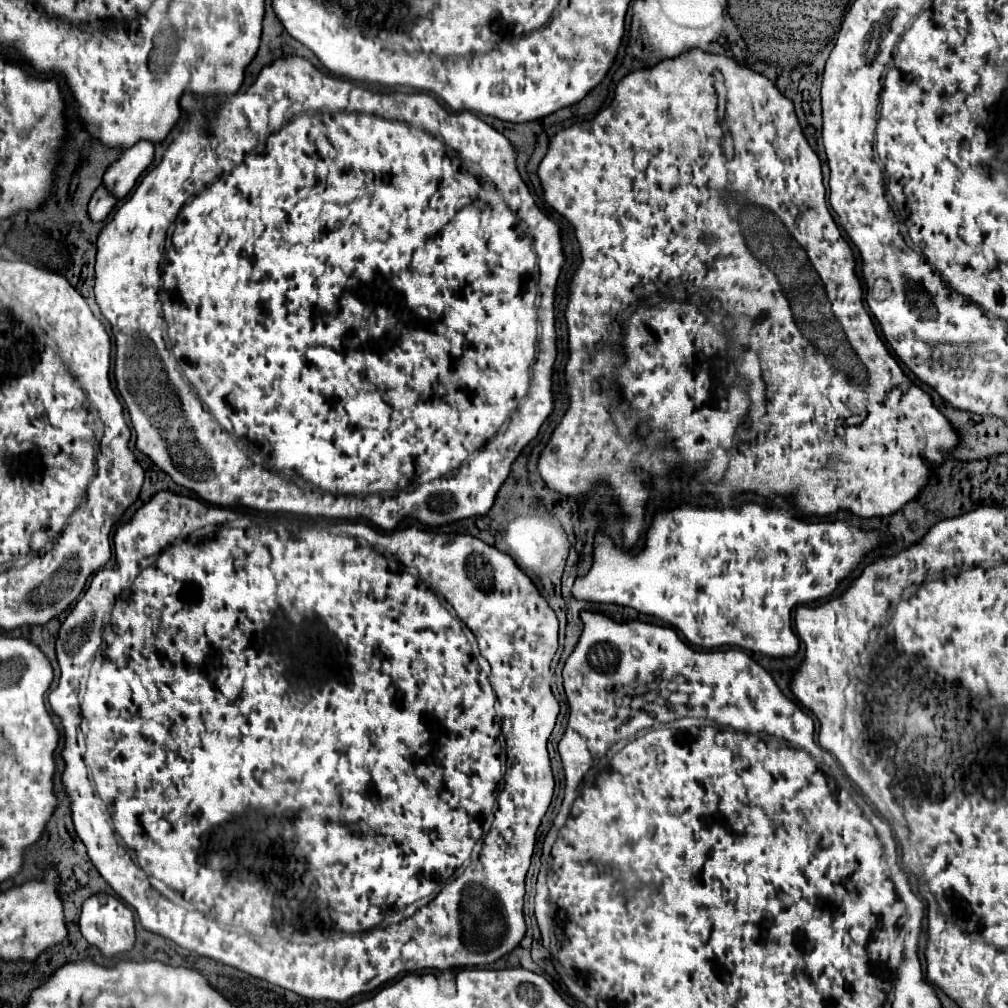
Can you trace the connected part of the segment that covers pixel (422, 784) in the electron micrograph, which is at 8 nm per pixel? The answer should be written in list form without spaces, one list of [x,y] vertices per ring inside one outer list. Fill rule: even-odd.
[[[172,491],[156,493],[132,515],[130,521],[116,529],[114,569],[98,570],[95,573],[92,583],[76,601],[60,627],[60,635],[56,639],[56,655],[62,675],[58,687],[50,693],[48,699],[52,709],[60,717],[66,735],[62,751],[66,769],[62,775],[62,783],[72,799],[72,821],[78,837],[88,849],[94,867],[110,883],[110,887],[138,913],[144,929],[172,939],[188,951],[216,959],[224,965],[232,965],[252,977],[264,979],[272,985],[316,1001],[330,999],[342,1003],[354,995],[378,989],[400,973],[440,971],[450,975],[454,969],[460,967],[478,967],[498,961],[502,955],[518,947],[526,933],[526,923],[522,915],[524,879],[534,853],[536,831],[554,791],[546,743],[560,713],[560,703],[550,689],[550,663],[558,649],[556,613],[550,609],[548,601],[538,593],[536,585],[528,579],[528,575],[520,571],[510,555],[500,553],[496,547],[486,545],[472,535],[446,535],[426,531],[416,525],[396,531],[380,531],[368,523],[346,523],[342,531],[350,537],[334,535],[328,529],[316,525],[300,525],[294,521],[254,525],[248,529],[226,527],[228,521],[234,521],[238,517],[238,511],[216,507],[202,499],[176,495]],[[180,497],[182,509],[176,505],[176,499]],[[212,525],[222,527],[210,533]],[[500,734],[506,742],[504,774],[500,773],[498,759],[502,753],[498,741]],[[492,807],[496,807],[494,820],[484,837],[478,861],[470,863],[458,879],[448,883],[440,891],[440,895],[420,908],[410,917],[410,921],[394,923],[388,927],[376,927],[374,923],[364,925],[372,919],[376,921],[376,907],[402,911],[414,901],[428,897],[440,883],[452,877],[454,871],[462,867],[462,863],[470,857],[472,847],[482,837],[482,827]],[[270,819],[300,819],[300,823],[296,823],[294,837],[290,837],[290,833],[276,827],[264,827],[264,821],[268,825]],[[208,867],[216,867],[214,875]],[[322,899],[368,899],[370,903],[360,903],[356,911],[350,911],[352,907],[344,907],[344,903],[322,903]]]

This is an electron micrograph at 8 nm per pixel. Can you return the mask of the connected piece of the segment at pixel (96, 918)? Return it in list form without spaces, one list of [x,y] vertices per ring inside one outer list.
[[[96,893],[90,899],[86,899],[86,903],[82,905],[78,923],[80,923],[80,931],[84,939],[90,945],[96,945],[106,957],[114,957],[124,951],[130,951],[134,945],[134,915],[122,901],[118,901],[112,895]]]

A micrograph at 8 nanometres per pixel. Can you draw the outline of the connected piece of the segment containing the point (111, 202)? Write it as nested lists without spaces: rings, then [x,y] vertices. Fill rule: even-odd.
[[[100,185],[100,187],[94,191],[94,195],[92,195],[90,203],[88,203],[88,215],[90,215],[90,219],[96,221],[96,223],[98,223],[98,221],[104,221],[106,215],[110,213],[110,209],[112,209],[114,205],[116,205],[116,197],[110,195],[104,185]]]

